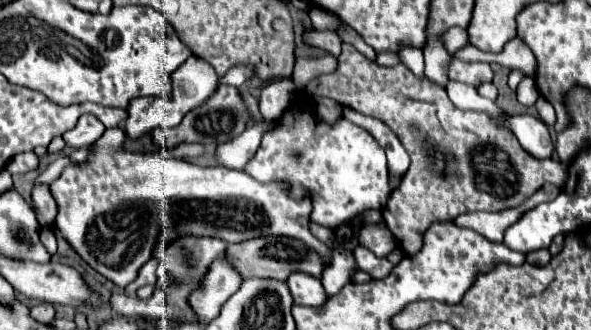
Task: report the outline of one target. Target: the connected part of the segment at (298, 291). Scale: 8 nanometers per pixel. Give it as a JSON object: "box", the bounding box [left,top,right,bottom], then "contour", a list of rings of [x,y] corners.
{"box":[287,272,327,306],"contour":[[[295,272],[295,274],[291,274],[291,278],[287,278],[287,284],[291,288],[295,304],[321,306],[327,300],[327,292],[319,278],[311,278],[309,274]]]}

